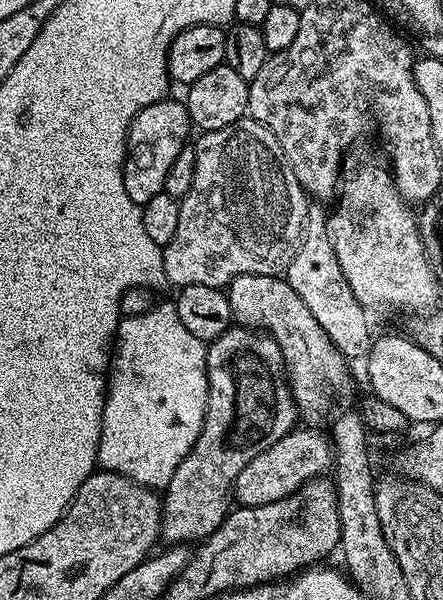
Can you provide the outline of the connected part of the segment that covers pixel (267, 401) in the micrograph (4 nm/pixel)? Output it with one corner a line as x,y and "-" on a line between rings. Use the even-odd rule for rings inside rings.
230,327
220,335
220,337
211,341
207,345
207,406
205,407
205,419
201,427
201,435
197,435
197,443
193,443
193,447
189,451
189,455
185,455
185,459
181,459
181,463
173,471
173,479
169,479
169,483
162,490
161,500
163,502
163,527
161,530
162,540
168,546
182,545
184,543
202,542
224,519
226,519
229,510
232,508
231,488
235,485
235,480
242,478
247,471
249,461
259,453
272,447
279,439
296,428
297,410
295,400
291,394
291,386
284,376
283,356
281,355
281,347
277,347
277,343
265,331
256,331
246,327

